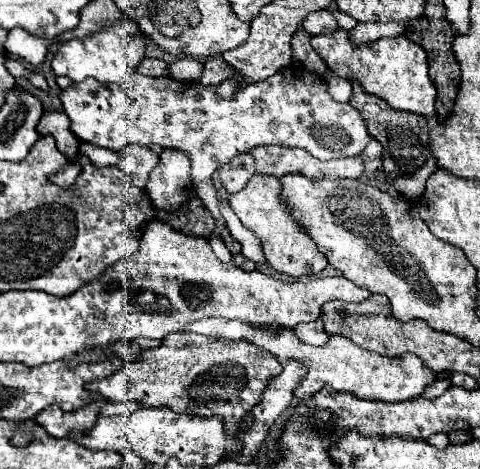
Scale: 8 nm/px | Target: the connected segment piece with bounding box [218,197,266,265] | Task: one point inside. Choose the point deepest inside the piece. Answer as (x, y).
(251, 247)

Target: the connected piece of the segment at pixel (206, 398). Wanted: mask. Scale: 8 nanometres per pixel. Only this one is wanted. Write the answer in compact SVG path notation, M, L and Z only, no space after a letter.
M168 333L158 349L146 351L148 357L136 365L112 373L106 379L98 379L86 385L88 391L98 393L102 401L92 401L86 407L64 413L58 405L44 409L32 421L44 427L50 437L68 437L70 433L86 435L96 419L112 415L130 415L146 407L166 407L174 413L212 417L220 415L224 431L234 437L244 427L244 417L260 403L264 389L270 381L282 373L282 365L264 349L248 341L228 341L218 337L206 337L196 333Z

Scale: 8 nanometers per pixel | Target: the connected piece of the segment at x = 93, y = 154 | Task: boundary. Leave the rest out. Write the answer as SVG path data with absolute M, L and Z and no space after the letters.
M88 143L80 145L80 153L86 155L92 165L96 167L108 167L108 165L116 165L120 161L120 153L114 149L104 149L104 147L94 147Z

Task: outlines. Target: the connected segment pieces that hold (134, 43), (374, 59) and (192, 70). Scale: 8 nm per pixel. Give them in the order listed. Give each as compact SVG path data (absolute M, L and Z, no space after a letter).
M122 19L116 25L104 29L104 33L60 43L60 49L52 59L52 69L56 75L70 77L72 81L84 81L86 77L94 77L100 83L120 83L130 79L130 75L134 73L136 65L142 59L144 59L144 37L138 25L130 19Z
M336 29L332 33L312 37L310 43L316 53L320 51L318 53L320 59L338 77L348 79L348 81L352 81L352 79L358 81L366 93L388 101L388 105L392 105L396 109L420 113L426 117L436 115L436 109L434 109L436 87L428 77L426 51L420 45L416 45L414 41L410 41L408 37L382 37L380 41L376 41L368 47L366 45L356 47L348 41L346 31Z
M176 59L168 65L166 75L180 83L190 83L202 75L202 63L198 59Z

